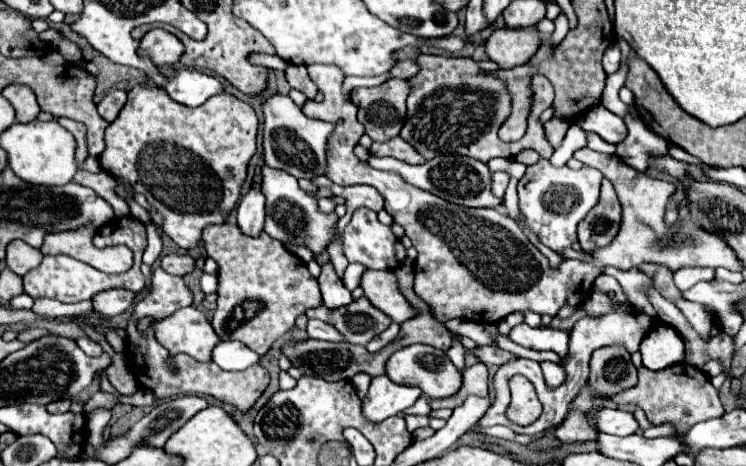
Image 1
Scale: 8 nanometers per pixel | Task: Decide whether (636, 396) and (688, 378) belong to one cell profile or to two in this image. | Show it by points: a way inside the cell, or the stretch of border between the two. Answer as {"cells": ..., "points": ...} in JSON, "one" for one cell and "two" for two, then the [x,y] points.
{"cells":"one","points":[[662,384]]}

